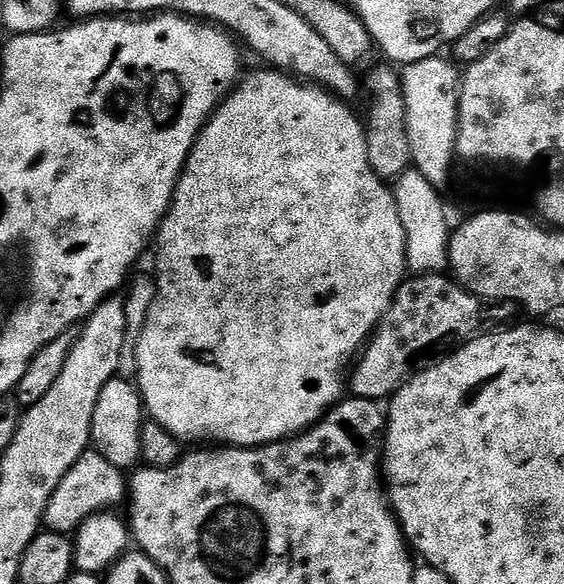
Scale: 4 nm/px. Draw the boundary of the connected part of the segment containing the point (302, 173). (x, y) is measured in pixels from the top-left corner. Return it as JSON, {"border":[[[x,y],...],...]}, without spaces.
{"border":[[[263,69],[253,75],[245,74],[236,86],[228,93],[227,99],[212,112],[208,124],[200,131],[192,152],[188,155],[188,163],[182,169],[180,180],[176,182],[176,192],[172,198],[172,206],[164,216],[154,236],[156,247],[156,300],[150,305],[150,313],[146,317],[146,325],[138,337],[136,346],[136,378],[134,380],[140,388],[140,397],[144,401],[144,410],[151,422],[157,423],[163,431],[169,431],[175,439],[188,445],[227,445],[230,447],[265,447],[268,443],[280,443],[283,439],[290,439],[313,427],[318,420],[324,418],[346,391],[346,376],[357,358],[358,352],[368,342],[373,331],[380,323],[380,318],[387,313],[394,301],[396,291],[406,278],[408,262],[406,261],[406,229],[402,229],[402,217],[398,217],[398,205],[392,195],[392,187],[383,179],[379,179],[370,169],[370,157],[366,153],[365,124],[351,111],[342,99],[333,95],[331,91],[315,86],[307,81],[301,81],[291,74],[275,69]]]}

